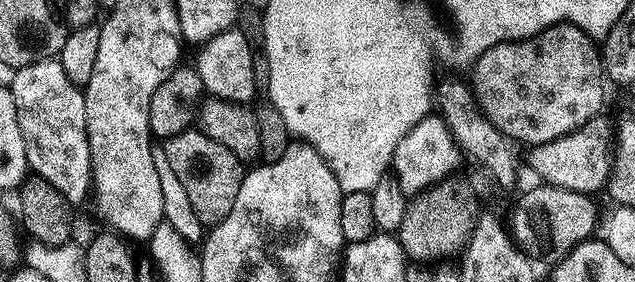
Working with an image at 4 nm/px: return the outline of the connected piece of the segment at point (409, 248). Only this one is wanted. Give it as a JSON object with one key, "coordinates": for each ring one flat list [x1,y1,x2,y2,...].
{"coordinates":[[451,174,421,189,418,197,411,199,406,206,404,222,400,222,396,233,402,243,402,251,414,262,442,260,445,256,457,257,470,240,472,230,480,215,478,196,474,188,458,174]]}

